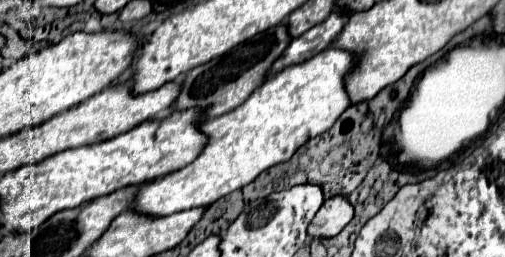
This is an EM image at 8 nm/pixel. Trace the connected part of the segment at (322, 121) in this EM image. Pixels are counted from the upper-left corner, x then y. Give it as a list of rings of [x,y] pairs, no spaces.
[[[330,48],[268,78],[236,110],[204,122],[200,132],[208,142],[198,158],[182,170],[140,186],[128,208],[152,218],[164,218],[188,208],[206,208],[222,196],[250,184],[270,166],[290,160],[308,138],[330,130],[336,118],[350,106],[342,76],[350,66],[354,66],[354,56]]]

